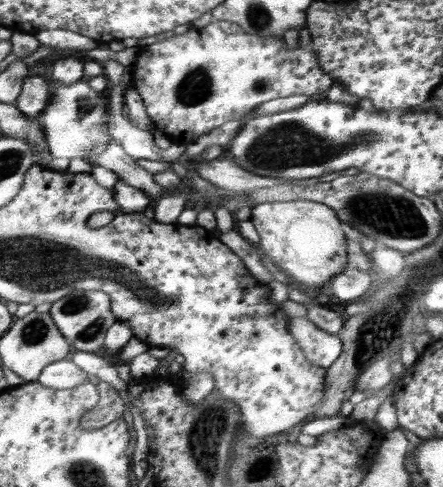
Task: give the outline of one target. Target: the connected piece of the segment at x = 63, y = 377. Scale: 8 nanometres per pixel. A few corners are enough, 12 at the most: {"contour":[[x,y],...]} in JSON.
{"contour":[[72,359],[47,366],[39,376],[43,386],[72,389],[88,380]]}

